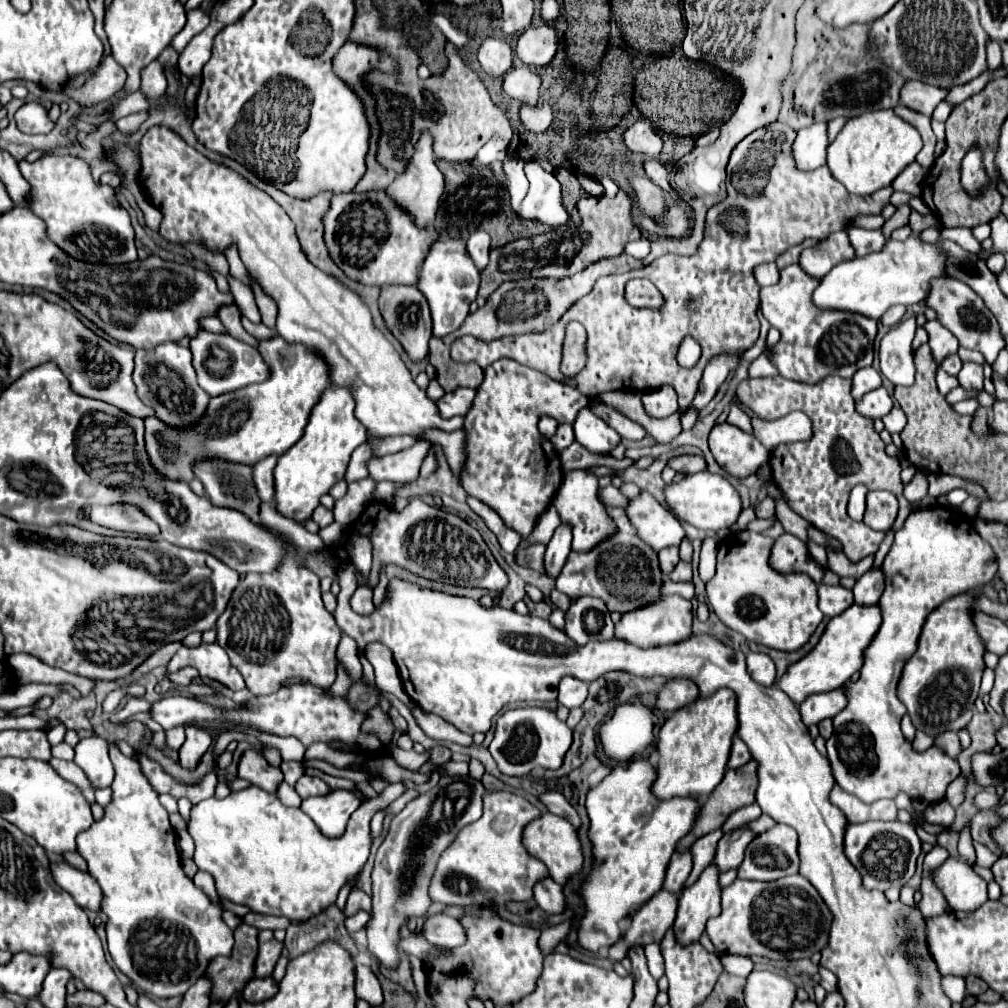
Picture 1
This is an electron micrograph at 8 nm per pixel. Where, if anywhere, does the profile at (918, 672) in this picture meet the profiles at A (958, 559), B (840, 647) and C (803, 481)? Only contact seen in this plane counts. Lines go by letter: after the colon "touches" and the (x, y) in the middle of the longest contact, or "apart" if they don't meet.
A: touches (917, 642)
B: apart
C: apart

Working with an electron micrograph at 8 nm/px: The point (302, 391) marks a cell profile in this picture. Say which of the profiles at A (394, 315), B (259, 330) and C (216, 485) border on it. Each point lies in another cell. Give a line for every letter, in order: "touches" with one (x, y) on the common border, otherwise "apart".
A: apart
B: touches (269, 338)
C: touches (228, 462)

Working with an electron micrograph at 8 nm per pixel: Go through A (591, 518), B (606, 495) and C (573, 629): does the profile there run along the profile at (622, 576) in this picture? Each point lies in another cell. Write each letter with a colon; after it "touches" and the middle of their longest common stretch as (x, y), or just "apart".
A: touches (606, 539)
B: touches (614, 506)
C: touches (595, 597)

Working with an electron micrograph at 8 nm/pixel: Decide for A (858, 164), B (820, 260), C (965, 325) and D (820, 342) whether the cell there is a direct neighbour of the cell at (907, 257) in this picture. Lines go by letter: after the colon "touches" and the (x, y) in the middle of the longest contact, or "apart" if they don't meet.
A: apart
B: touches (836, 265)
C: touches (930, 285)
D: touches (836, 310)

